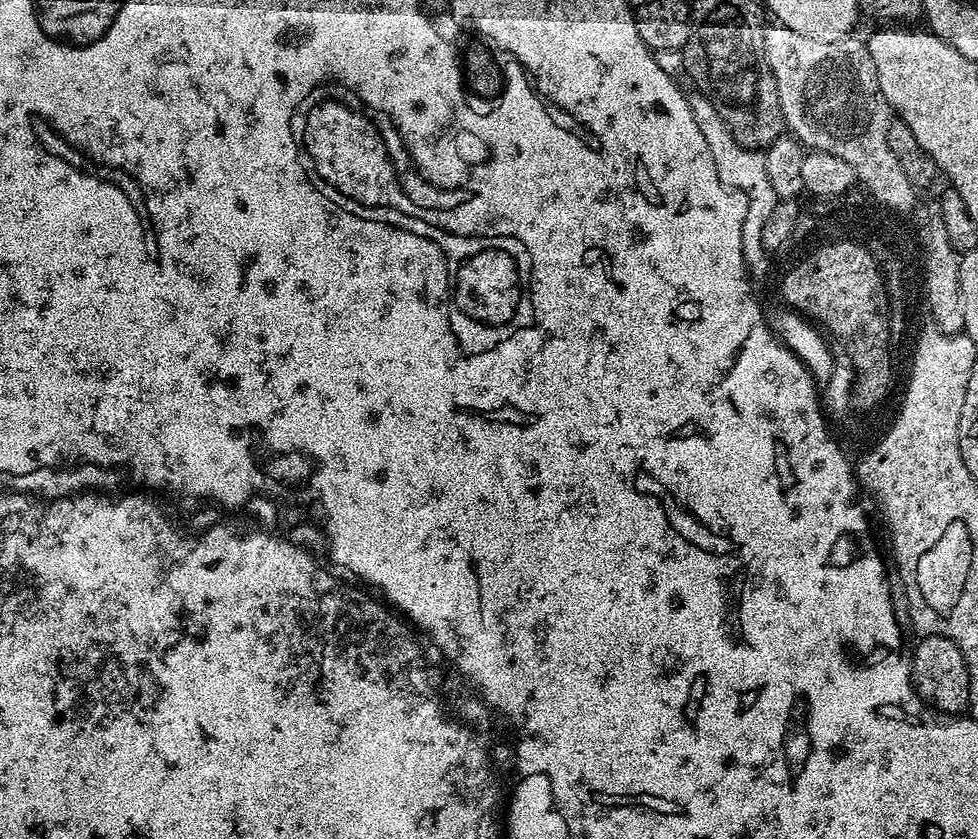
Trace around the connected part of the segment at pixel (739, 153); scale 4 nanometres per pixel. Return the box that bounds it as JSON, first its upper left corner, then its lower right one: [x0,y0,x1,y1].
[688,91,777,235]

